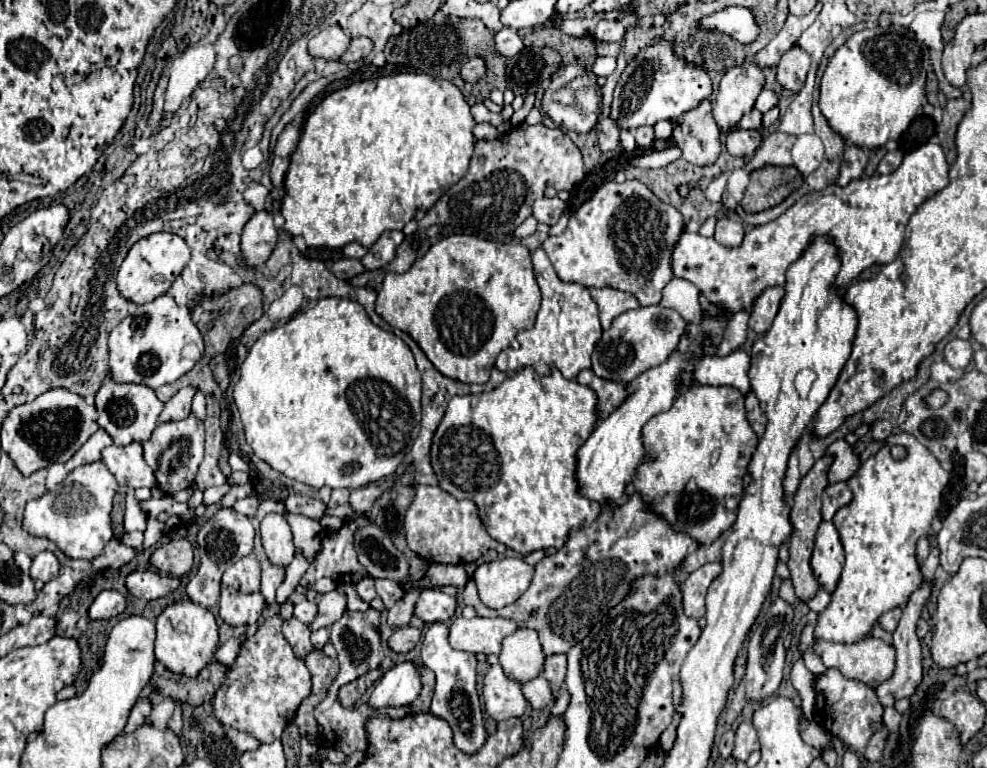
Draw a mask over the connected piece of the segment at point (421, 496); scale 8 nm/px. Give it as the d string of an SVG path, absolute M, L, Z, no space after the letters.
M414 485L416 495L406 511L406 539L408 547L428 563L474 563L488 549L496 549L504 555L506 547L492 539L478 519L476 505L468 499L458 501L440 487Z

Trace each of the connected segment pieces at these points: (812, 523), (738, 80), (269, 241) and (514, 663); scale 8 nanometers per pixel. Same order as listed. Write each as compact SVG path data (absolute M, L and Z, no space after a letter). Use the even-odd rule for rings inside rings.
M824 455L822 459L818 459L814 463L814 467L808 471L806 477L802 477L800 481L800 487L794 495L794 505L790 507L790 523L794 527L792 535L790 535L790 541L788 541L788 549L790 549L790 559L788 559L788 569L790 569L790 577L792 577L792 583L794 583L794 591L796 591L796 597L800 601L808 601L816 595L816 591L820 589L820 583L812 571L812 565L810 565L810 557L812 557L812 549L814 549L814 537L816 537L816 531L818 531L818 525L822 521L822 513L820 513L820 495L824 491L824 487L828 485L828 467L832 463L832 457L830 455Z
M748 61L744 65L734 65L726 69L716 101L712 105L712 115L722 131L736 125L738 119L754 107L758 93L764 87L764 73L758 63Z
M262 211L254 213L242 231L242 261L246 267L260 267L268 261L276 247L276 227L272 223L272 215Z
M516 629L502 641L502 651L498 655L504 673L518 683L526 683L540 675L544 667L544 653L536 631Z

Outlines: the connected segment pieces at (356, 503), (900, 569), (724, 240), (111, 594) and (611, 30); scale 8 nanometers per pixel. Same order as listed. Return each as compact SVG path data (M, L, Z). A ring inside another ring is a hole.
M366 485L366 487L360 487L360 489L354 489L352 495L350 495L350 505L356 509L356 511L364 511L368 513L374 505L374 501L384 493L384 487L380 485Z
M898 433L890 435L886 439L886 447L882 447L876 455L866 459L858 473L848 481L848 487L854 493L852 503L838 509L834 515L834 525L838 527L840 541L846 551L846 565L840 577L840 583L836 591L832 593L832 603L826 611L820 613L818 625L814 631L816 639L836 641L836 643L854 643L864 639L864 635L876 625L878 617L884 611L890 611L894 607L906 605L910 595L920 587L922 573L920 565L916 563L916 541L922 535L932 535L930 523L934 515L940 509L942 503L942 491L948 483L950 475L940 467L936 457L912 435ZM890 445L902 445L906 447L908 455L904 459L894 459L890 455Z
M720 217L716 223L714 239L726 247L738 247L744 239L744 225L732 217Z
M100 591L88 607L90 619L110 619L122 613L122 595L118 591Z
M600 19L598 25L592 31L592 37L596 41L606 41L606 43L620 43L624 37L624 23L618 19Z

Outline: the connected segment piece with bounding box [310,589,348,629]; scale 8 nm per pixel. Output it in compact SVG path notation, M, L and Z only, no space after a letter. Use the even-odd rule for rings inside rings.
M338 589L322 595L318 601L318 615L310 627L312 629L330 627L332 623L336 623L346 613L346 603L348 603L348 597Z

